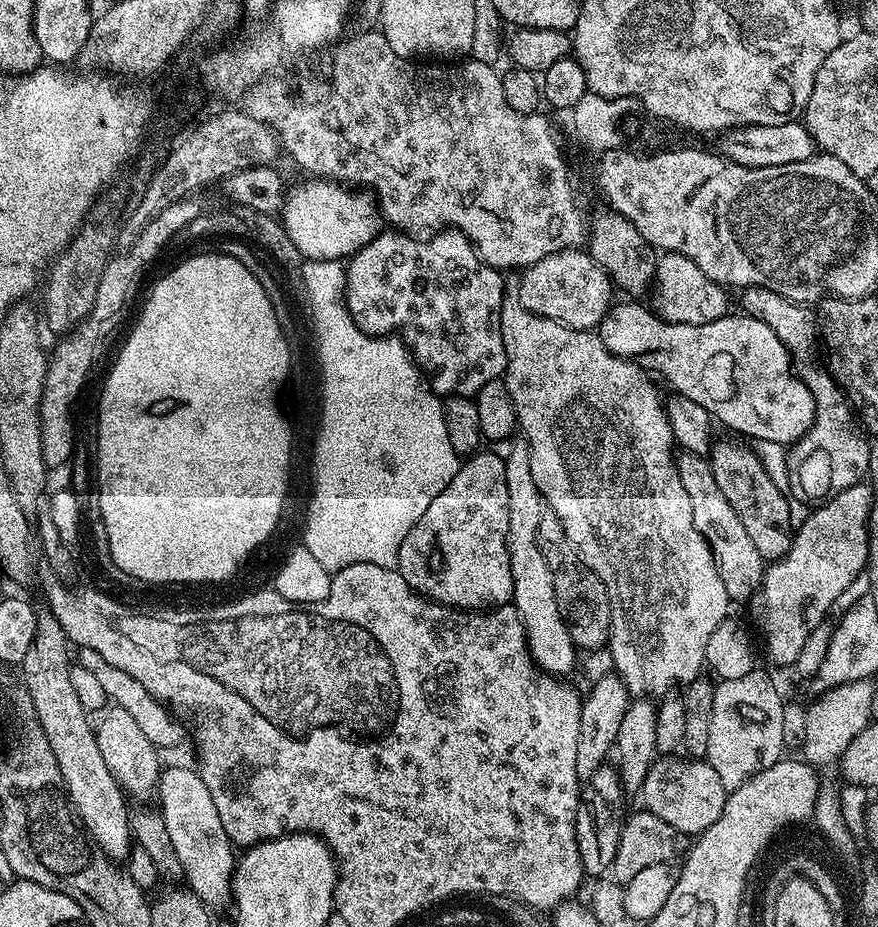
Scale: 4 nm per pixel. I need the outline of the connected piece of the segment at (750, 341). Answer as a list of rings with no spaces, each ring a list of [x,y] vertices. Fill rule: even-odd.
[[[640,302],[628,303],[632,304],[613,303],[598,325],[600,341],[613,356],[639,362],[653,373],[661,372],[679,395],[690,398],[690,402],[698,402],[709,416],[744,436],[752,436],[753,441],[769,440],[781,446],[791,446],[810,430],[816,413],[814,398],[794,371],[788,347],[774,330],[770,330],[770,326],[766,326],[766,322],[747,314],[727,314],[704,325],[671,324],[652,308],[653,313],[643,308]]]

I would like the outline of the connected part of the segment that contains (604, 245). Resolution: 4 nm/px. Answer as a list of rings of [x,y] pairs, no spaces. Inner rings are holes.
[[[611,210],[603,211],[593,220],[591,217],[590,227],[586,232],[586,251],[593,262],[608,273],[608,279],[614,282],[619,291],[621,288],[622,291],[632,295],[629,297],[640,298],[647,288],[649,291],[653,283],[657,257],[625,216],[619,216],[617,212]]]

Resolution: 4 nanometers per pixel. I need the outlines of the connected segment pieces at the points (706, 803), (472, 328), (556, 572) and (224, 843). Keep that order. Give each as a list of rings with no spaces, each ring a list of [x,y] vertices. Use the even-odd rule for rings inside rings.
[[[663,757],[654,760],[644,779],[640,798],[645,802],[645,809],[656,817],[662,818],[684,835],[697,836],[718,820],[728,790],[722,786],[721,778],[706,760],[685,761]]]
[[[384,230],[351,256],[356,303],[352,321],[361,332],[377,338],[398,334],[427,387],[437,397],[472,398],[486,382],[501,379],[508,366],[500,329],[506,280],[499,271],[485,265],[476,253],[476,247],[460,232],[440,230],[429,236],[432,236],[429,240],[420,240],[424,238],[416,234]]]
[[[545,510],[542,522],[538,522],[538,550],[542,550],[542,558],[546,558],[552,571],[558,614],[573,644],[580,650],[603,649],[608,643],[609,634],[612,633],[610,594],[602,578],[598,578],[598,574],[594,574],[594,570],[590,570],[590,566],[586,566],[583,558],[576,553],[562,522],[550,510]]]
[[[165,767],[160,774],[159,796],[166,834],[170,834],[174,854],[180,863],[179,871],[188,879],[187,887],[205,905],[224,904],[227,900],[229,903],[238,860],[235,855],[232,857],[234,845],[226,830],[222,830],[222,818],[218,818],[214,798],[210,798],[210,790],[206,790],[206,782],[202,782],[199,771]]]

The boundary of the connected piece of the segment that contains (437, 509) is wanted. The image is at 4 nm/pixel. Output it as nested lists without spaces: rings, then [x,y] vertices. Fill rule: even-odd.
[[[487,450],[477,452],[475,456],[465,459],[461,463],[459,470],[454,474],[454,478],[446,486],[446,490],[442,490],[442,494],[438,494],[434,498],[434,502],[430,502],[430,506],[426,506],[426,514],[422,514],[422,518],[418,518],[418,522],[410,530],[410,534],[400,547],[398,570],[404,575],[411,588],[415,588],[417,592],[441,604],[447,604],[461,610],[484,610],[489,606],[499,606],[511,601],[512,570],[510,568],[510,558],[508,557],[508,491],[506,490],[504,462],[505,457],[501,453],[499,456],[498,453],[487,452]]]

